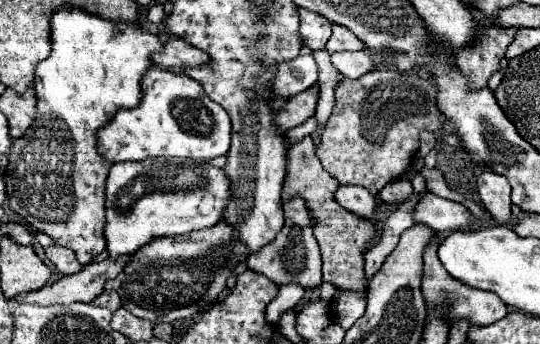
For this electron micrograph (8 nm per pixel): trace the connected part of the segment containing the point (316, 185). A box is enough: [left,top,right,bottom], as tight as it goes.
[282,137,374,291]

